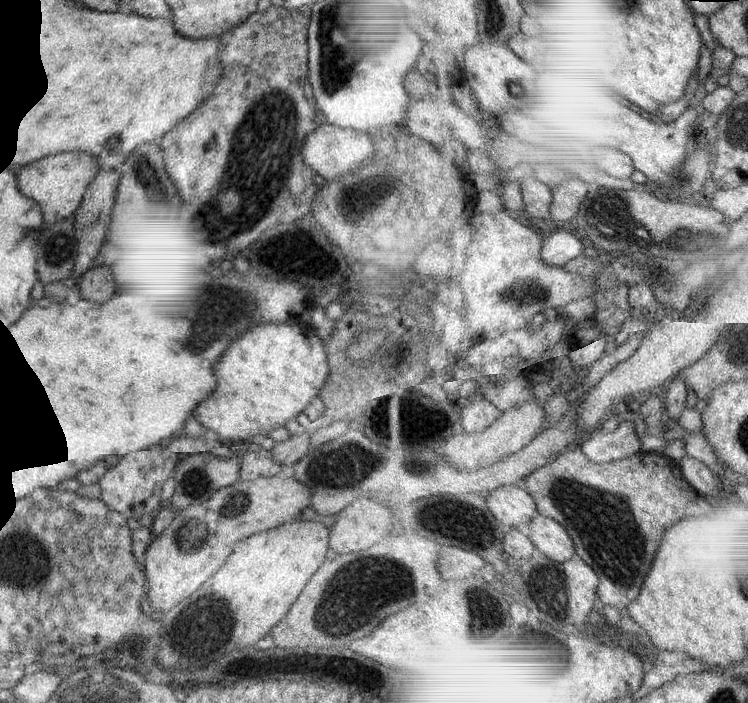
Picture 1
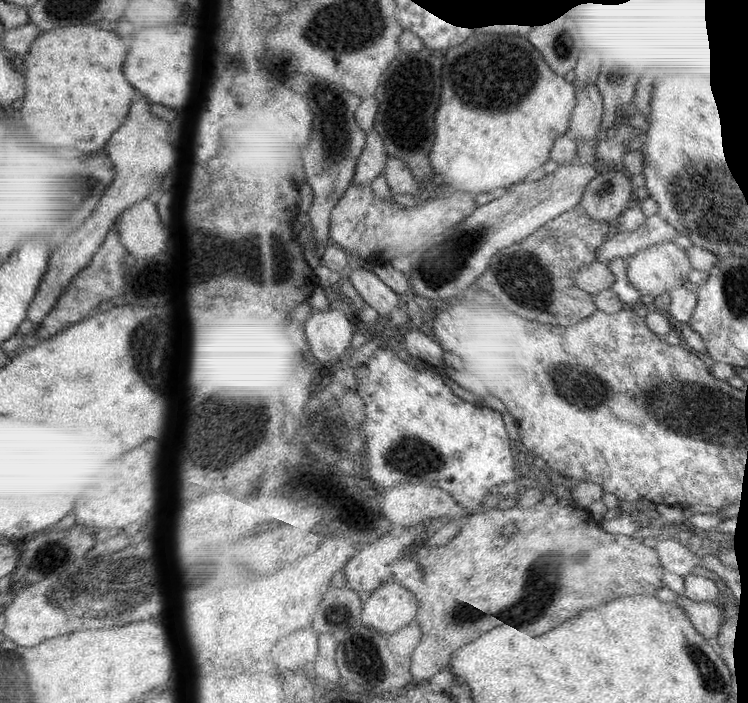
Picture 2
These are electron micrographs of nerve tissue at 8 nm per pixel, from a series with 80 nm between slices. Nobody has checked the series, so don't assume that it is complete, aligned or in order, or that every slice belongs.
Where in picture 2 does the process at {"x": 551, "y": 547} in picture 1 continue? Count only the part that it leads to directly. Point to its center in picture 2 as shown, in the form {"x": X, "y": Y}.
{"x": 387, "y": 607}

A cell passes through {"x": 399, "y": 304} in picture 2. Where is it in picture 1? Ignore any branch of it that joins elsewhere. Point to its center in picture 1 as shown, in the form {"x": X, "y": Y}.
{"x": 536, "y": 195}

